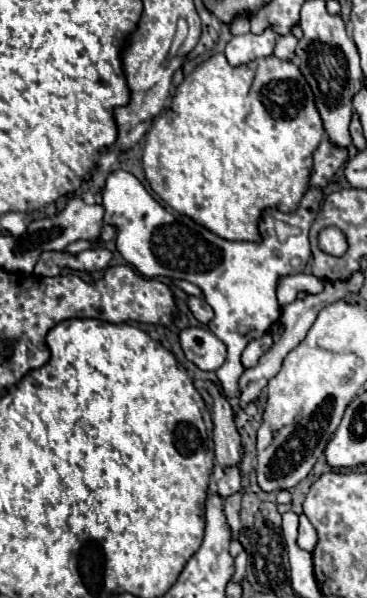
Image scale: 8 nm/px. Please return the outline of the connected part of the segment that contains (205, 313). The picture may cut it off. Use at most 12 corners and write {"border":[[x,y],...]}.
{"border":[[189,297],[189,309],[195,319],[209,323],[211,307],[205,299]]}

